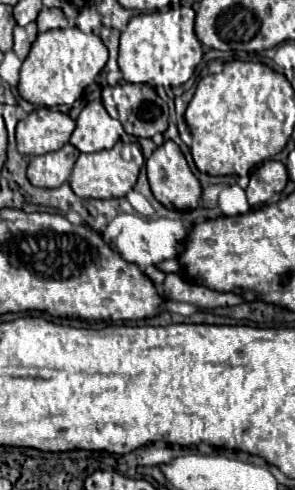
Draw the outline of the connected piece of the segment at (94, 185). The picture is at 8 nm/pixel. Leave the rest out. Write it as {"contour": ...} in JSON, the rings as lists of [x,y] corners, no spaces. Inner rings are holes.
{"contour":[[[116,143],[112,149],[96,151],[96,153],[80,153],[72,175],[70,187],[78,197],[92,197],[92,199],[114,199],[124,197],[136,185],[139,172],[145,164],[145,158],[138,143]]]}

